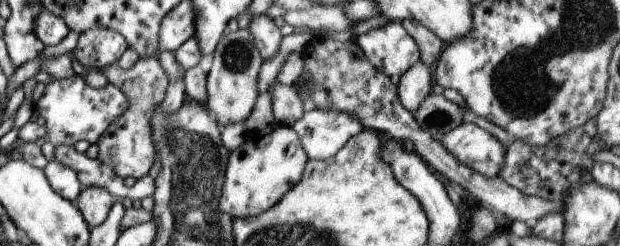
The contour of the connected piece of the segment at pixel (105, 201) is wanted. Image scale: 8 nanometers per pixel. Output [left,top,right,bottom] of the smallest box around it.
[74,188,112,230]

